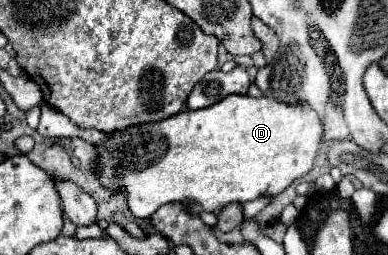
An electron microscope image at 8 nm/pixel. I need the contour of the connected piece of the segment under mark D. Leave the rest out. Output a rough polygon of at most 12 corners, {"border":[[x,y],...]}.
{"border":[[228,95],[112,133],[130,211],[278,197],[312,169],[306,101]]}

